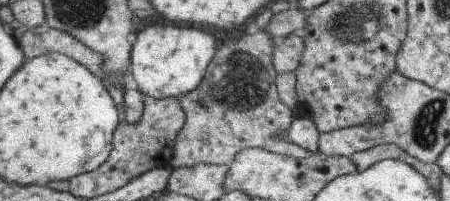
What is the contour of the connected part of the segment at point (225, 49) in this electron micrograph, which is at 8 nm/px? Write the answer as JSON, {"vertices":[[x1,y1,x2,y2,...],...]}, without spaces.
{"vertices":[[255,27,239,40,229,40,219,46,204,82,181,98,186,116,183,130,176,139,171,168,197,163,231,165,241,151,255,148,297,158,322,154,306,151,287,139,279,139,279,133,289,131,294,116,293,109,278,95,278,73,273,62,275,46,276,39]]}

